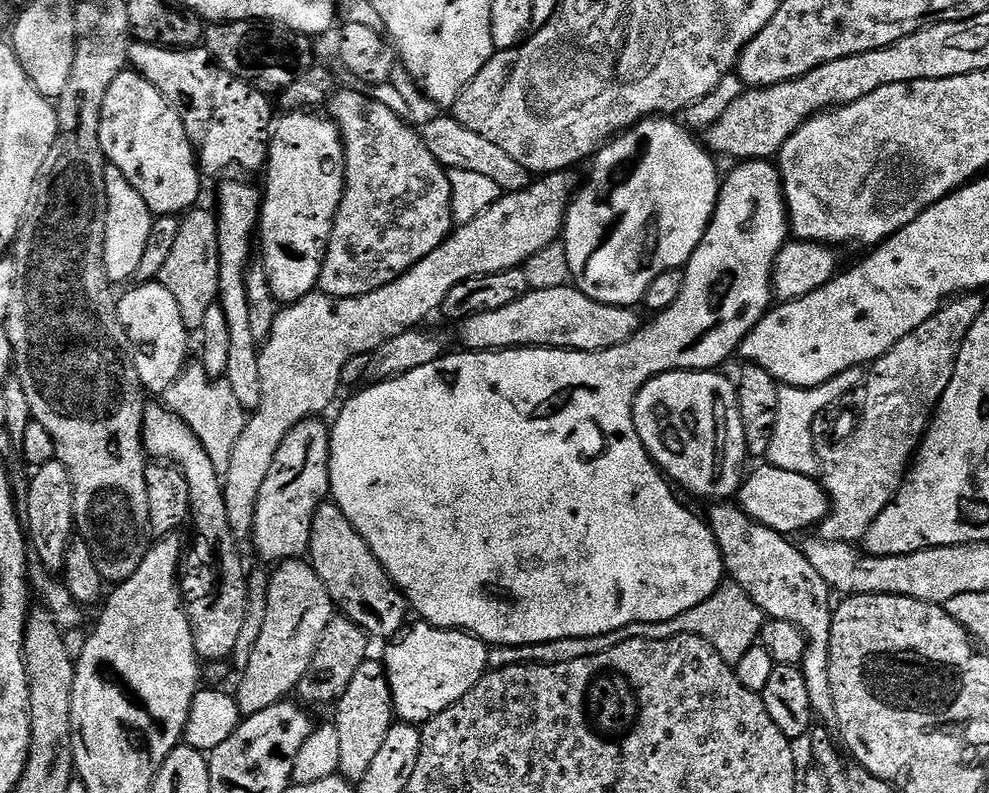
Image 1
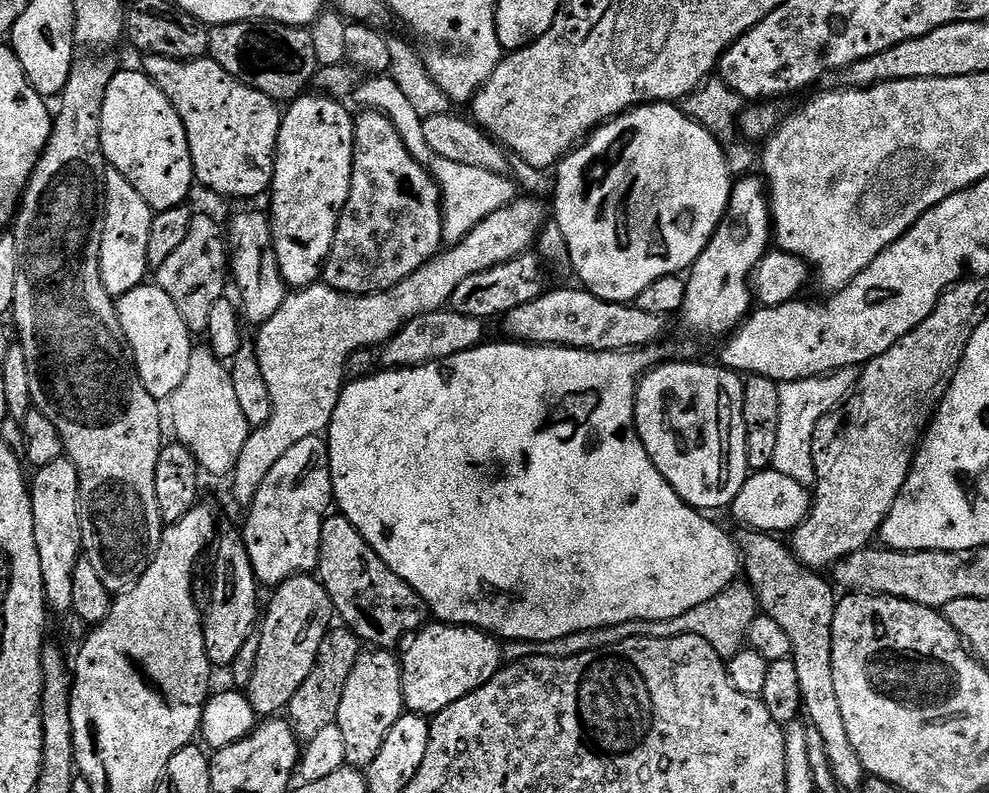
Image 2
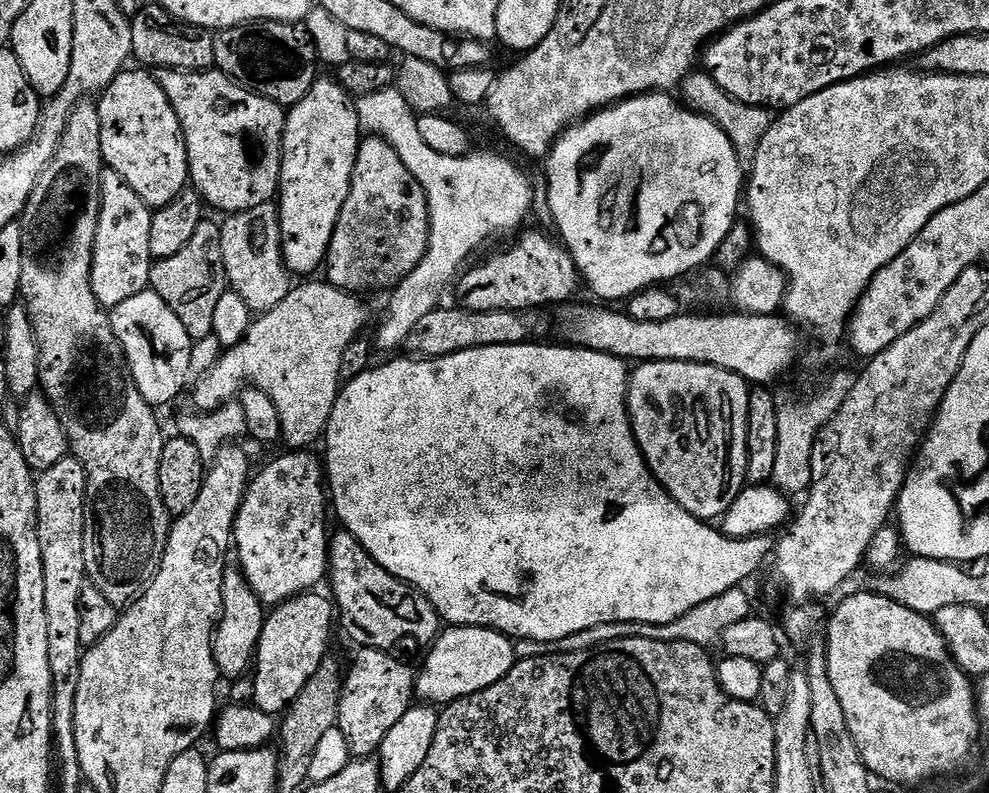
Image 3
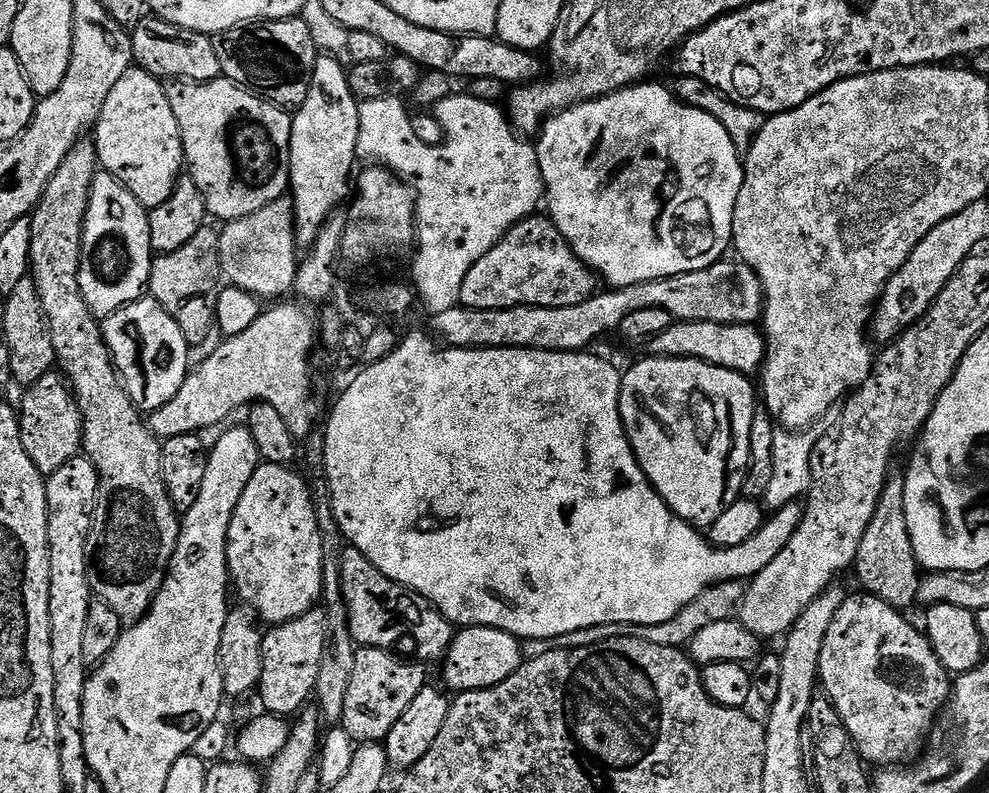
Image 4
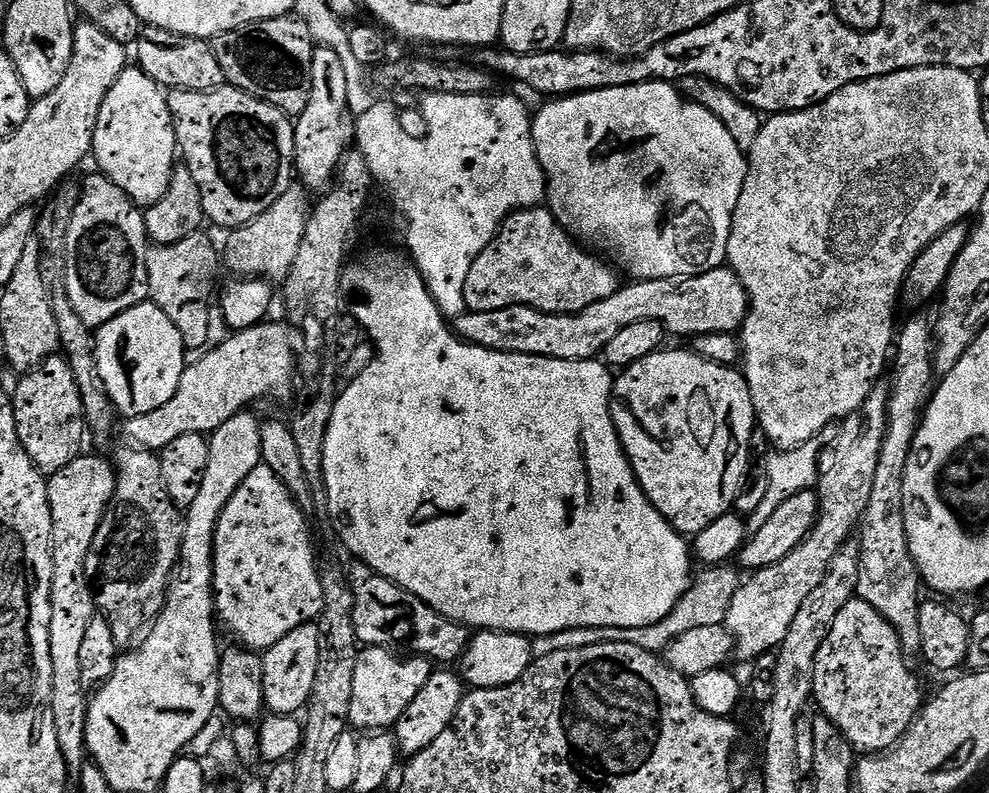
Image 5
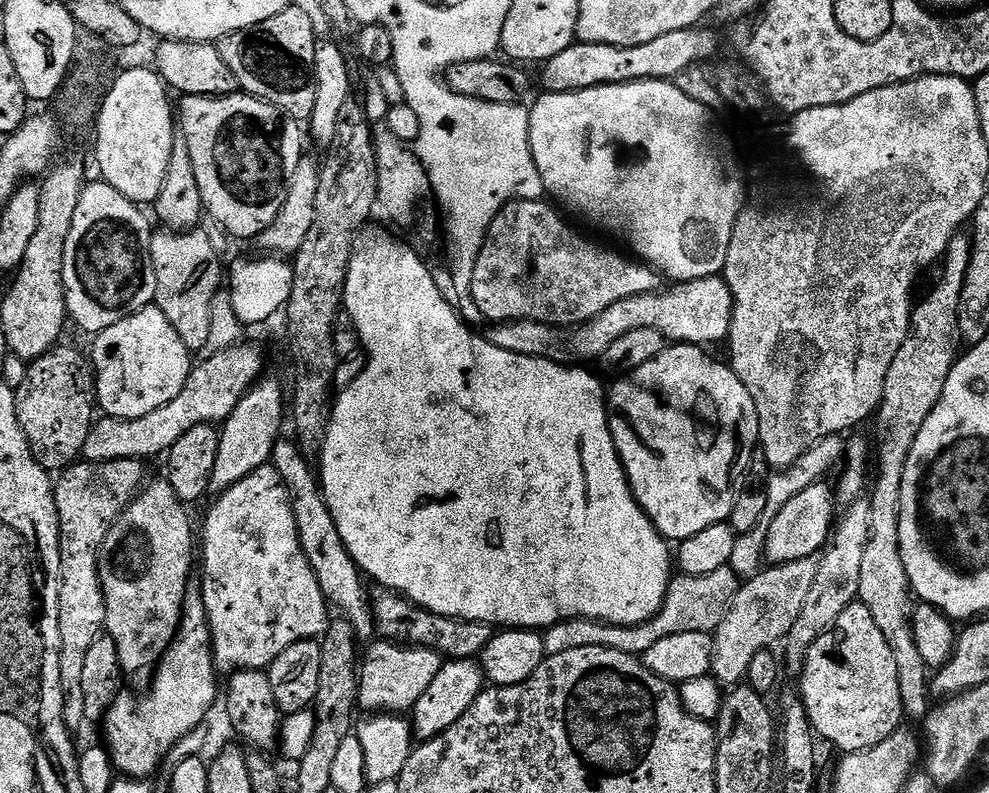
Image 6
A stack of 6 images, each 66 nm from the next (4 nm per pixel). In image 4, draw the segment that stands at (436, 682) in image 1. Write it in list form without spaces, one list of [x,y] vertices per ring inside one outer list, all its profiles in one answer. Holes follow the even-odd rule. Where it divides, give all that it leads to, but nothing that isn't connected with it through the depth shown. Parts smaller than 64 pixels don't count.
[[[461,627],[453,635],[452,645],[448,655],[442,661],[444,667],[444,680],[453,688],[453,693],[477,692],[490,686],[498,686],[510,678],[510,674],[518,671],[522,663],[522,644],[517,637],[511,636],[497,628],[465,628]]]

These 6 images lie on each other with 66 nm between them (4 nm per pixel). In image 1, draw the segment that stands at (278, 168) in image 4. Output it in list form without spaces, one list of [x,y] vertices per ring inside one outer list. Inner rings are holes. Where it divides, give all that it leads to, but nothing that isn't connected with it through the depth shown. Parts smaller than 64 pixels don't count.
[[[133,43],[128,52],[131,67],[141,76],[150,81],[156,89],[168,100],[168,105],[182,118],[182,126],[186,130],[188,140],[196,153],[200,171],[205,177],[220,176],[225,174],[248,174],[244,172],[256,172],[268,163],[268,144],[272,140],[274,127],[274,115],[272,116],[272,104],[265,93],[257,88],[239,80],[234,74],[230,74],[225,68],[220,67],[212,59],[207,48],[197,46],[195,48],[163,48],[153,44]]]

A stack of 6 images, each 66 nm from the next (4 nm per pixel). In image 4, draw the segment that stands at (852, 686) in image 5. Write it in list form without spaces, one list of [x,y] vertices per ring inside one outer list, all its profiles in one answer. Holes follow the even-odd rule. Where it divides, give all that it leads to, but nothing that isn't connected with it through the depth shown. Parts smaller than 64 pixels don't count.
[[[849,595],[838,614],[834,614],[834,622],[830,622],[826,642],[822,642],[819,683],[823,695],[832,701],[842,722],[846,722],[846,730],[850,730],[850,738],[854,738],[865,761],[869,765],[900,766],[921,755],[926,741],[933,735],[936,719],[945,711],[953,681],[942,662],[938,662],[938,654],[934,654],[927,635],[917,625],[916,629],[901,609],[876,596],[859,595]]]

